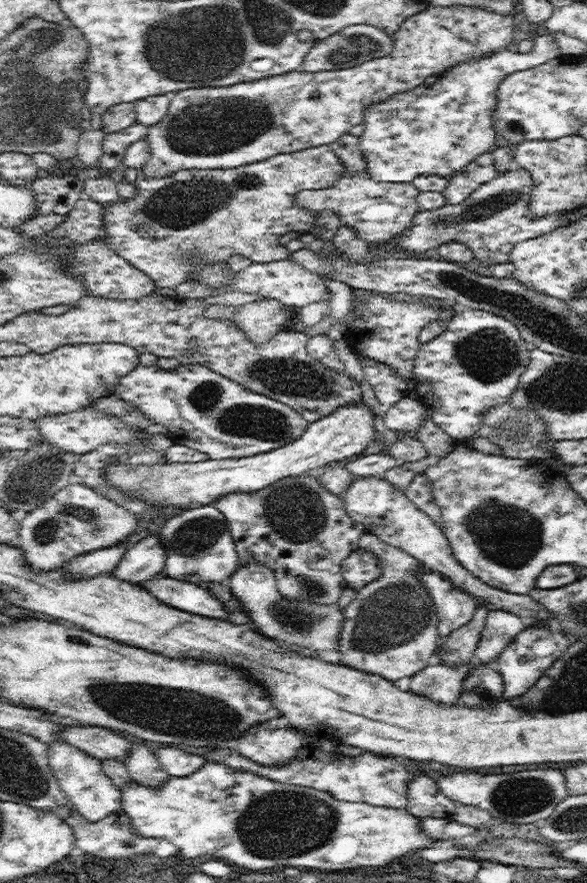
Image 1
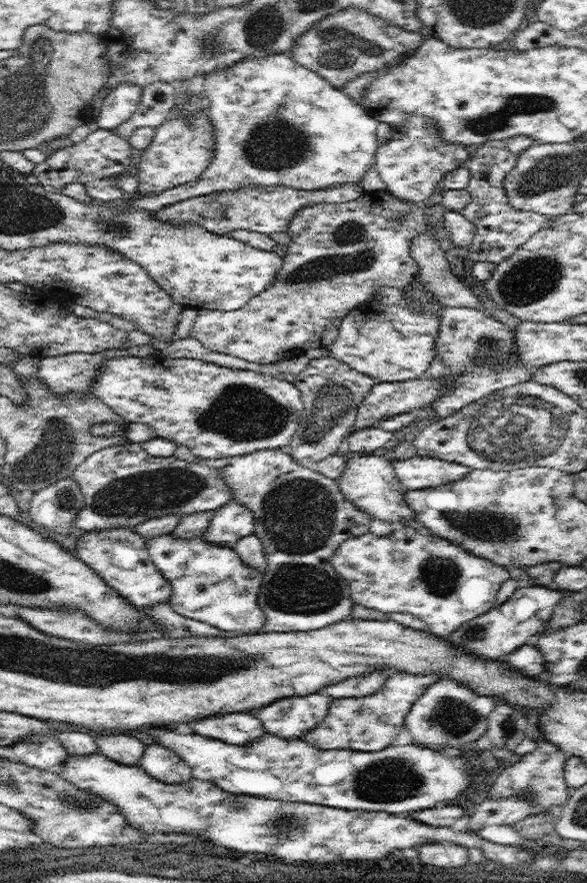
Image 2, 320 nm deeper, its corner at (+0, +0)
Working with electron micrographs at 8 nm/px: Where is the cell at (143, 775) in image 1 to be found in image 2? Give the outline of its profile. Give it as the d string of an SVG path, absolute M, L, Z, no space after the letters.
M108 734L95 736L98 748L104 756L123 765L134 766L142 762L142 755L147 747L132 734Z

